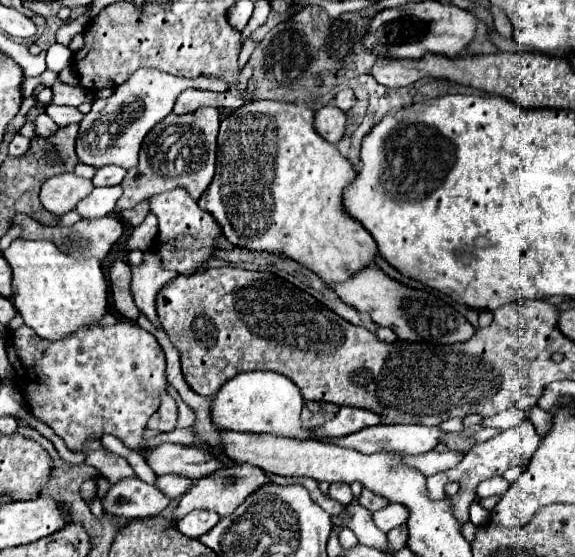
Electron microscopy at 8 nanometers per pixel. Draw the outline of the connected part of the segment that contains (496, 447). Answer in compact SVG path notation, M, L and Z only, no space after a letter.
M524 421L520 423L518 427L514 429L508 429L508 431L502 431L500 435L484 441L484 443L478 443L476 447L472 447L472 451L468 451L462 459L460 465L456 465L454 469L448 471L448 479L450 481L458 481L460 483L460 491L455 495L450 496L452 504L452 511L456 511L456 519L460 519L460 527L462 528L465 523L470 521L469 506L472 503L472 499L476 497L474 495L474 487L484 481L484 479L490 479L490 477L496 477L496 475L502 475L506 469L518 465L518 467L528 467L532 455L536 453L536 447L540 445L540 437L534 429L534 425L530 421Z

